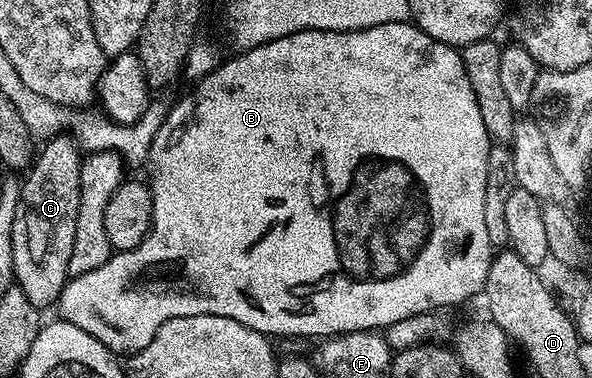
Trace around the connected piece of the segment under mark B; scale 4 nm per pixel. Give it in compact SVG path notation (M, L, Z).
M389 21L380 23L376 27L357 29L356 31L320 31L309 29L292 35L284 35L280 39L272 39L263 45L257 45L251 49L243 49L235 52L235 57L223 60L201 81L193 86L187 97L182 97L173 106L169 106L164 123L160 131L156 131L156 139L152 139L150 154L144 166L145 172L150 172L148 184L152 195L152 215L150 216L150 230L139 245L131 249L115 252L104 263L104 267L96 267L96 271L88 271L88 275L70 277L58 297L56 304L61 320L80 327L80 331L88 331L104 347L108 347L115 355L133 355L144 351L148 343L173 317L187 317L188 315L220 315L228 319L236 319L236 323L244 323L244 327L252 327L252 331L260 331L271 339L277 337L337 337L343 333L359 333L365 329L371 331L381 330L392 323L400 323L400 319L408 319L412 315L429 313L431 311L443 311L449 305L458 305L469 297L479 296L483 292L486 275L489 271L492 258L492 246L488 239L488 227L484 223L484 179L488 167L488 151L491 147L491 139L484 127L484 119L480 119L480 106L476 104L476 95L472 91L472 83L468 83L468 75L464 75L464 63L461 52L455 46L445 45L436 39L432 39L419 25L405 21Z

